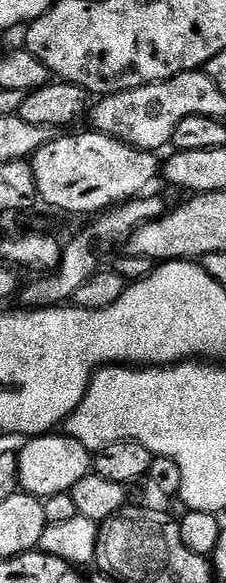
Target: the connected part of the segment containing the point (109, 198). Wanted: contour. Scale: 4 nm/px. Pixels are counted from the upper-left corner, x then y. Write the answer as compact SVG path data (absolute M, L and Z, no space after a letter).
M89 129L86 135L71 135L75 133L61 133L58 137L50 138L49 142L40 147L31 157L37 194L42 204L54 207L57 211L66 211L69 215L96 216L104 213L114 205L127 203L148 192L153 178L159 175L159 159L152 151L138 151L137 148L127 145L110 135L100 135L99 132Z

